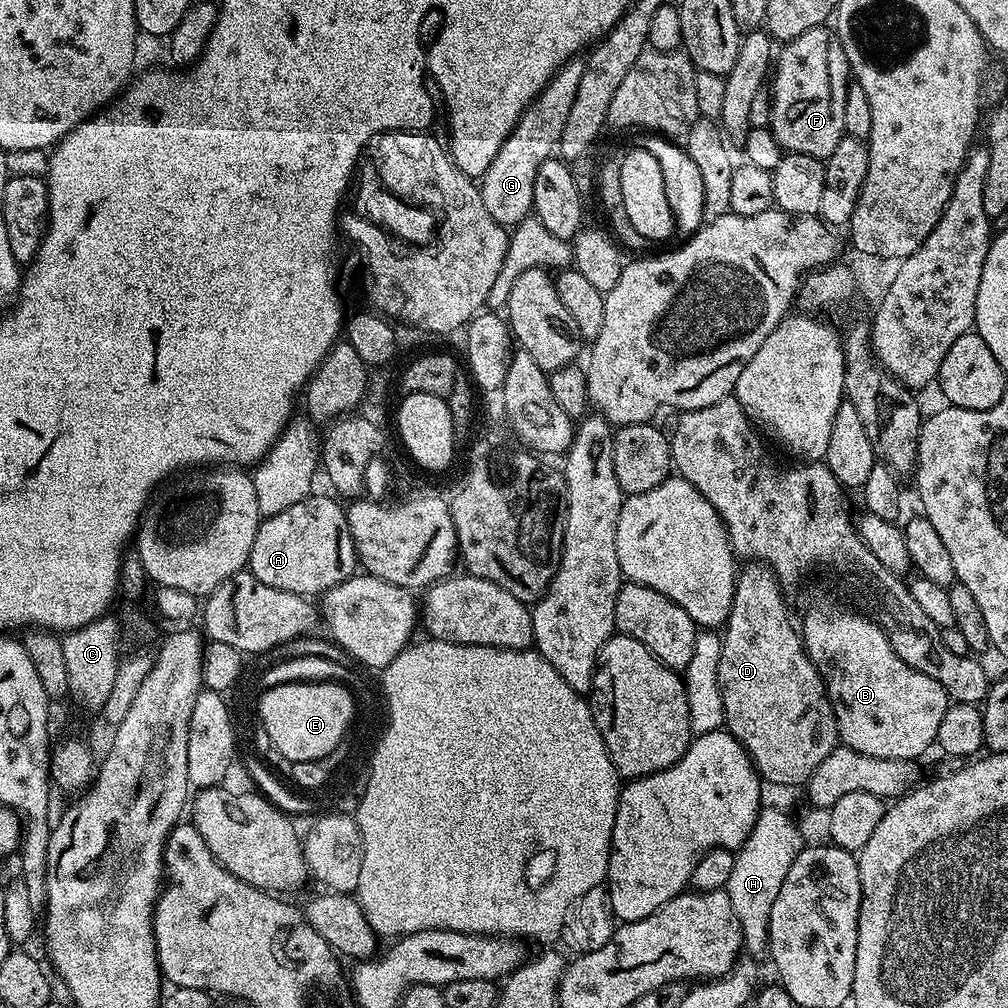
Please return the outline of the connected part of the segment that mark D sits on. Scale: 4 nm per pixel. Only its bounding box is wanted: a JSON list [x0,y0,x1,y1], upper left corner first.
[718,562,838,785]

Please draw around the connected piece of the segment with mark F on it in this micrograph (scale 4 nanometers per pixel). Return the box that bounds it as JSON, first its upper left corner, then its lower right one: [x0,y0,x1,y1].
[770,26,850,161]

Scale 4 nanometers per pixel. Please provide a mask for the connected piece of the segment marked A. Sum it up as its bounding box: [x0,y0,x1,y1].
[247,494,357,598]

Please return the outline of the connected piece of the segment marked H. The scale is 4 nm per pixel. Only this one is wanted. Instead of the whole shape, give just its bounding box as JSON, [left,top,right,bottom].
[724,807,804,960]

